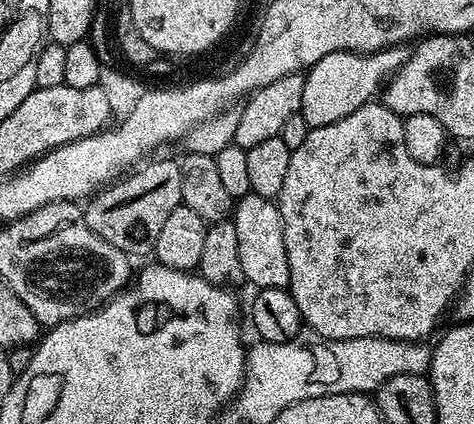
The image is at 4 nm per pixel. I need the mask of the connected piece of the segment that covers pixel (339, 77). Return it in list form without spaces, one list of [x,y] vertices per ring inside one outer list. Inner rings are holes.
[[[398,46],[368,54],[332,52],[319,58],[319,62],[312,64],[304,73],[303,102],[299,115],[308,122],[310,128],[331,126],[331,122],[347,118],[347,114],[370,103],[376,97],[373,95],[382,91],[389,77],[403,66],[406,55],[406,49]]]

